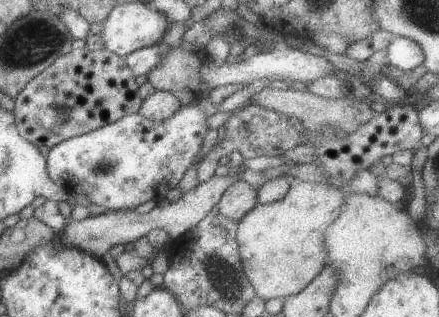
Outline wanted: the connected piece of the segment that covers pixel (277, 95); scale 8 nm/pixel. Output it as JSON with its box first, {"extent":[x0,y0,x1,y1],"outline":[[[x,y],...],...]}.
{"extent":[248,86,375,135],"outline":[[[266,86],[260,89],[258,93],[254,93],[248,101],[249,103],[258,105],[258,107],[282,113],[282,115],[287,115],[288,117],[295,117],[302,123],[305,130],[310,131],[312,135],[318,135],[321,127],[324,125],[328,125],[334,129],[340,128],[346,133],[352,133],[360,125],[366,123],[368,119],[372,119],[375,114],[370,109],[370,102],[368,100],[359,101],[353,98],[351,94],[340,98],[325,98],[324,96],[313,94],[308,90],[282,90]]]}

